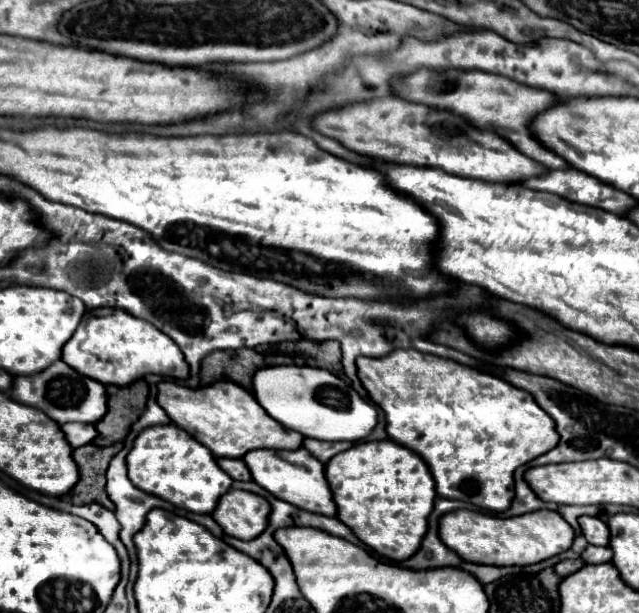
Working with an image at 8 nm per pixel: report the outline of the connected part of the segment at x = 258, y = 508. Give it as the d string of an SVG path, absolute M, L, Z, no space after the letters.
M229 489L217 503L211 517L227 535L249 541L257 537L269 517L269 503L255 493Z

